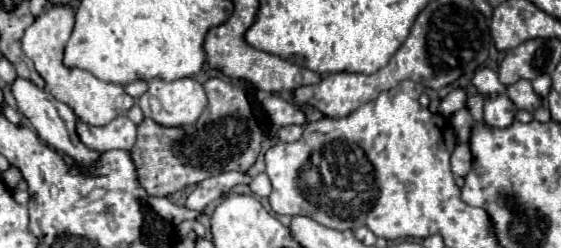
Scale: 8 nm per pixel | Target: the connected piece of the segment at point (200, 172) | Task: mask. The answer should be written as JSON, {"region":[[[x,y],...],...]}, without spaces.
{"region":[[[210,78],[204,90],[208,106],[194,124],[166,128],[146,118],[138,126],[138,140],[130,156],[138,172],[138,182],[148,194],[168,196],[226,170],[246,172],[256,162],[264,134],[252,116],[246,94],[220,78]]]}

